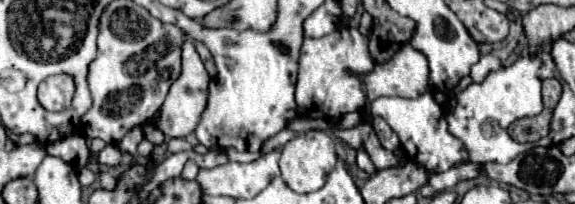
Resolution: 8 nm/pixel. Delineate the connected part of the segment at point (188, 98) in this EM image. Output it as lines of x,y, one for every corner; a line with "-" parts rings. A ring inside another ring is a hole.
184,38
184,46
182,46
182,74
170,86
170,92
168,92
160,112
156,114
156,126
164,132
166,138
184,138
190,132
194,132
194,128
196,128
196,124
200,120
202,108
206,106
208,82
210,82
210,76
208,76
204,64
202,64
198,52
194,50
194,44
188,38

